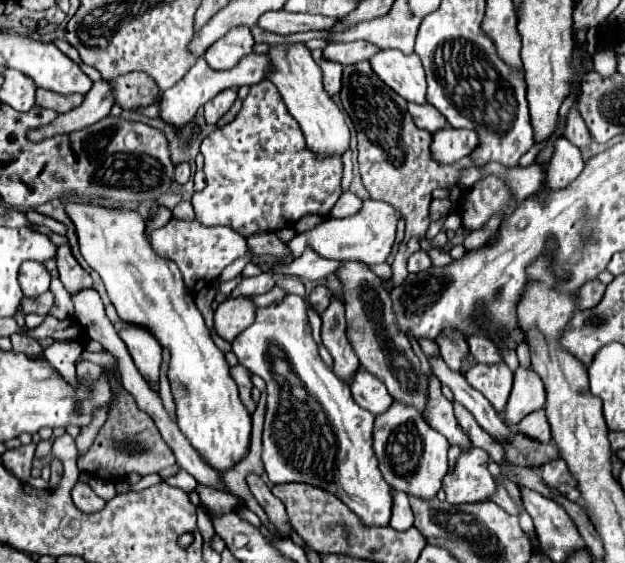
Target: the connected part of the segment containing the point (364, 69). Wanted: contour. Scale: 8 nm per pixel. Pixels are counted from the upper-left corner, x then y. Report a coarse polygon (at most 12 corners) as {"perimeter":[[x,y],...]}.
{"perimeter":[[370,62],[344,66],[340,100],[358,132],[370,198],[406,218],[392,282],[430,226],[436,188],[470,156],[436,162],[432,134]]}

